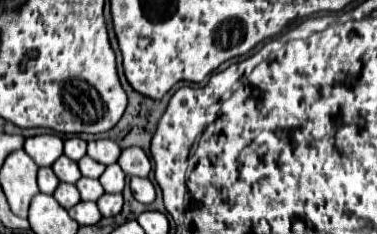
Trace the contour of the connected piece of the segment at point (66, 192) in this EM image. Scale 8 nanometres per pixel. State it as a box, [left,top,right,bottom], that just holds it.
[53,183,81,209]

